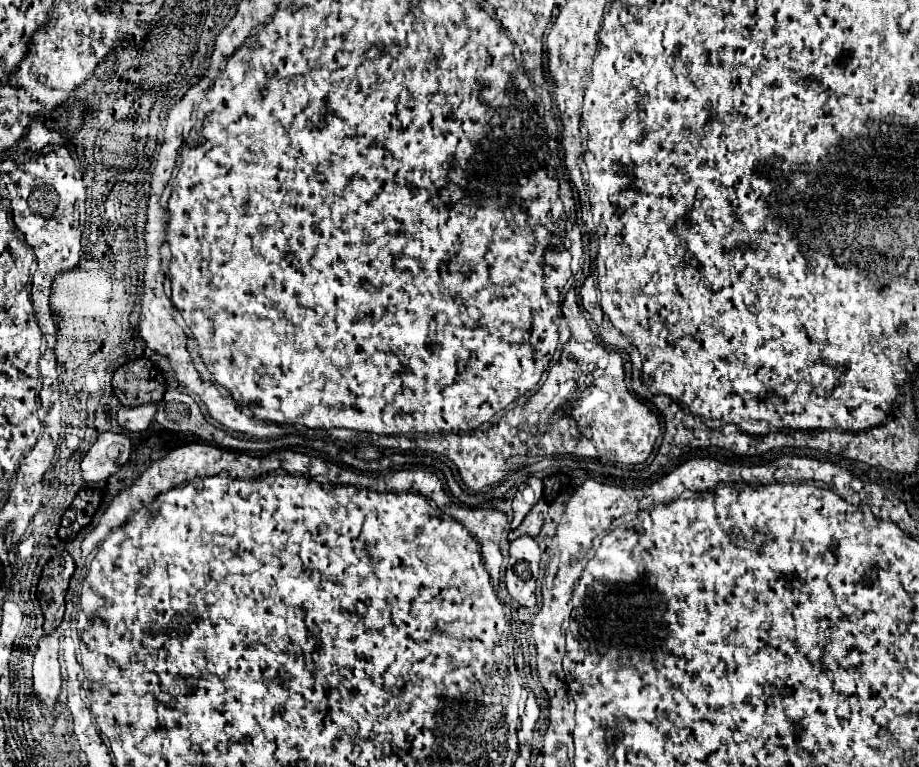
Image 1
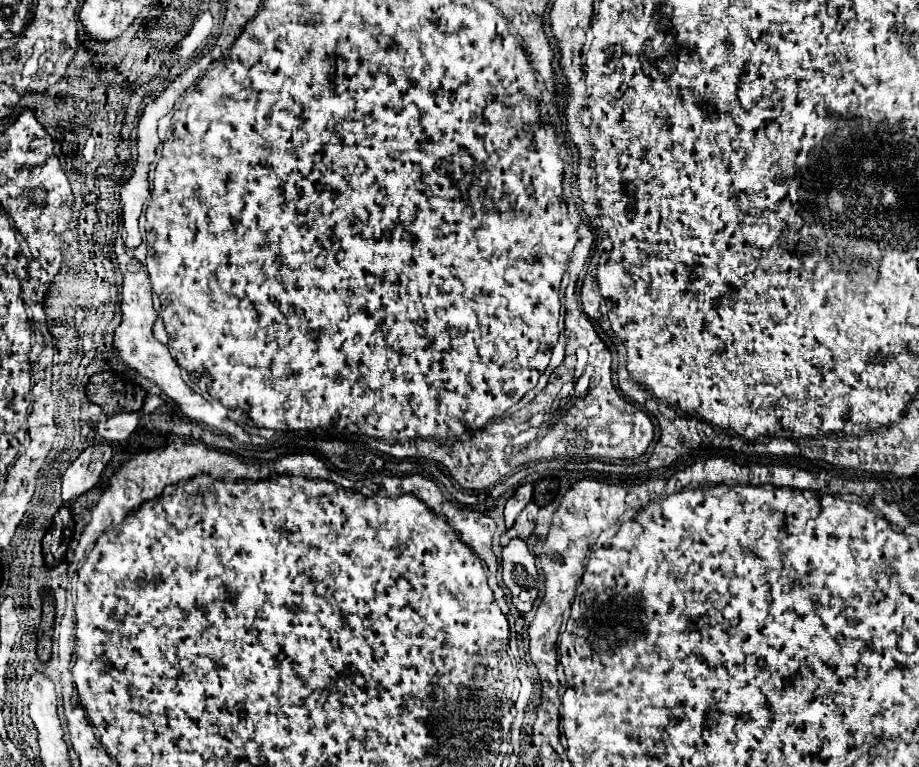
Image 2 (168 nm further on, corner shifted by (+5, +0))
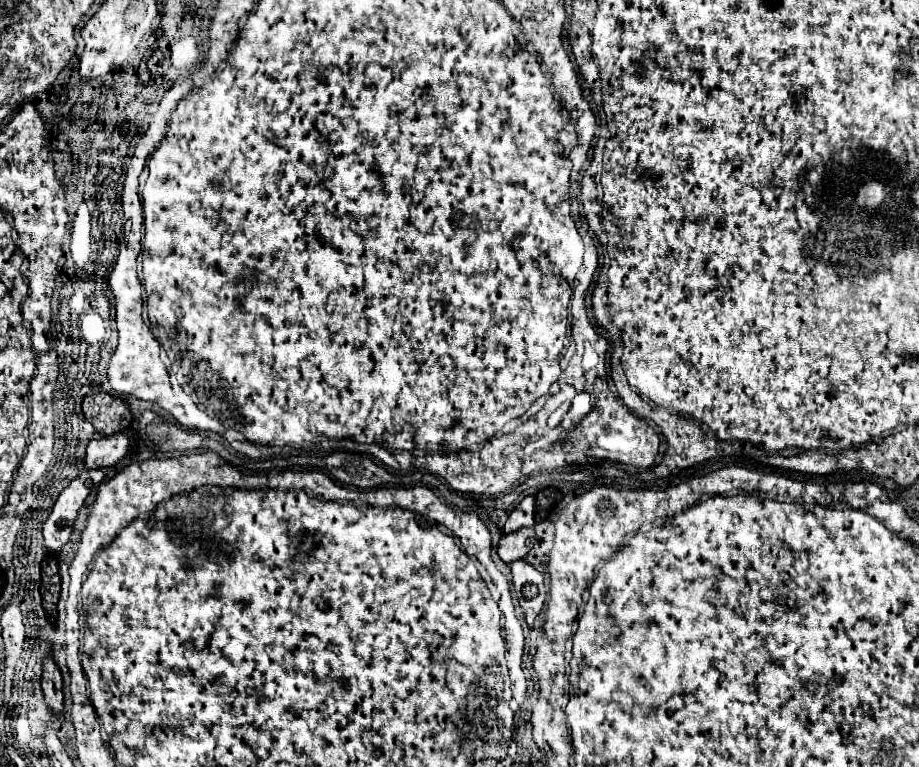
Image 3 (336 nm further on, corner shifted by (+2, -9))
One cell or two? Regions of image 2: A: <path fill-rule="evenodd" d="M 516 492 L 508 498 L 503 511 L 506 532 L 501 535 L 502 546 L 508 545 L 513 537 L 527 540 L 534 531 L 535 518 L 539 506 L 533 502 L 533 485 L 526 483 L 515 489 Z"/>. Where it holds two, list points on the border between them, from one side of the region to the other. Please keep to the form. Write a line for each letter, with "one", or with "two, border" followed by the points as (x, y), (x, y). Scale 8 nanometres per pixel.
A: two, border (532, 502), (518, 514), (514, 522), (507, 528)

